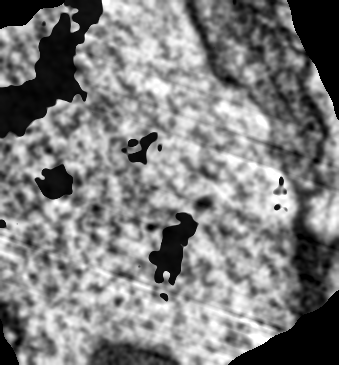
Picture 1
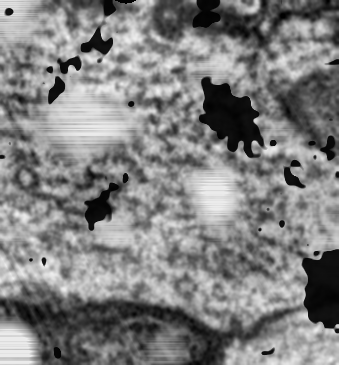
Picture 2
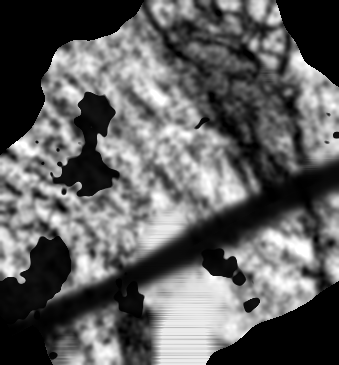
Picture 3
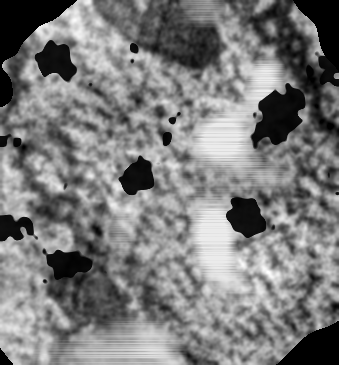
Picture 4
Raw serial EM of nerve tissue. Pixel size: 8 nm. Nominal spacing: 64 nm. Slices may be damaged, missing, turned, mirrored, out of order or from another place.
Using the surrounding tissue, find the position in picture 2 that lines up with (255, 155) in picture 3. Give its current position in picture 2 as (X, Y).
(154, 308)

